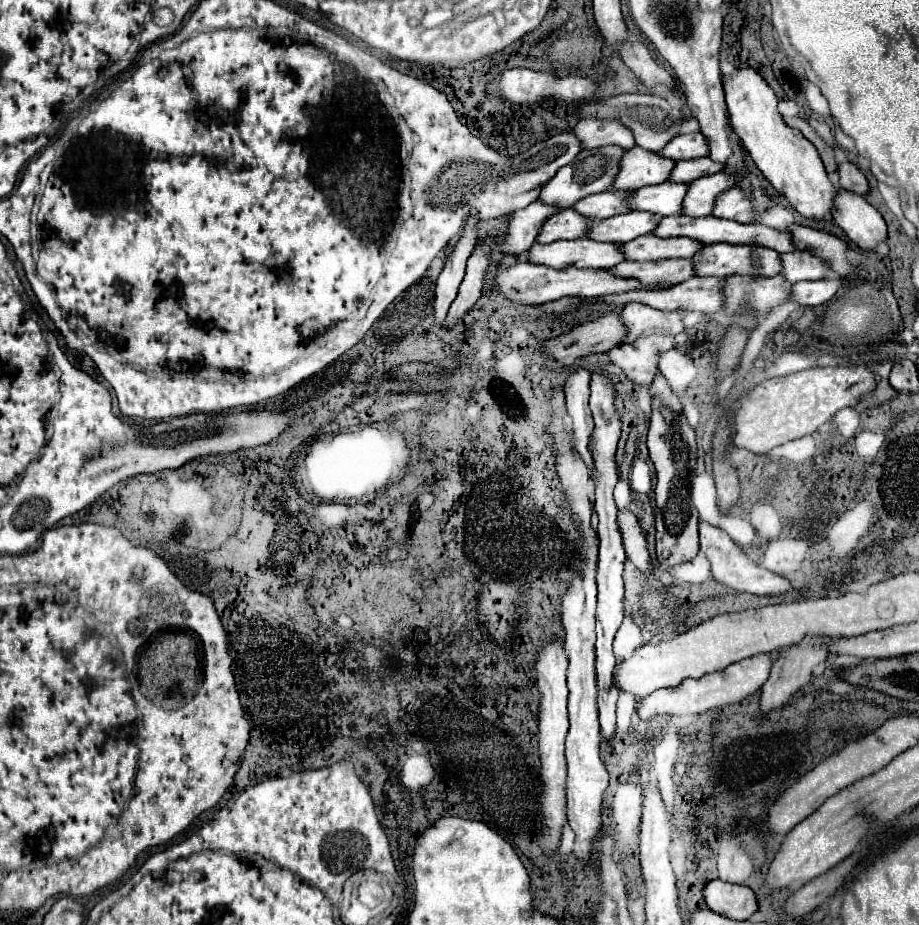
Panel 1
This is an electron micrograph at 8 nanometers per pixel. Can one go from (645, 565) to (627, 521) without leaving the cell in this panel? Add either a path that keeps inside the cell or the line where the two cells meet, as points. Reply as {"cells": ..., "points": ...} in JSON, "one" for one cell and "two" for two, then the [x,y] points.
{"cells":"one","points":[[633,544]]}

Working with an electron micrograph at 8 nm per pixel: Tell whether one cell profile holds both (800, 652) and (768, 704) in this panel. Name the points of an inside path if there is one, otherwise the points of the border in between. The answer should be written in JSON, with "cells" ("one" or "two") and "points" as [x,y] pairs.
{"cells":"one","points":[[785,679]]}

